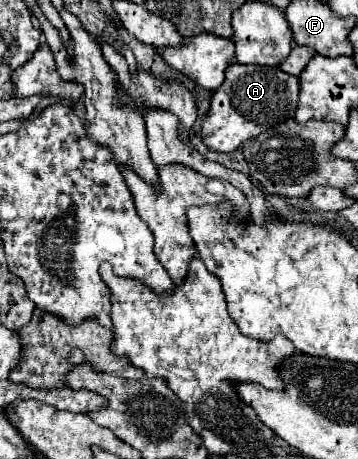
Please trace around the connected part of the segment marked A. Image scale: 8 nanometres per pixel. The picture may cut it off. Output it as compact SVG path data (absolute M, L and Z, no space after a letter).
M231 64L225 82L211 96L211 106L203 118L201 136L207 148L217 152L233 152L245 140L293 118L299 94L299 78L285 74L279 68L255 64Z

